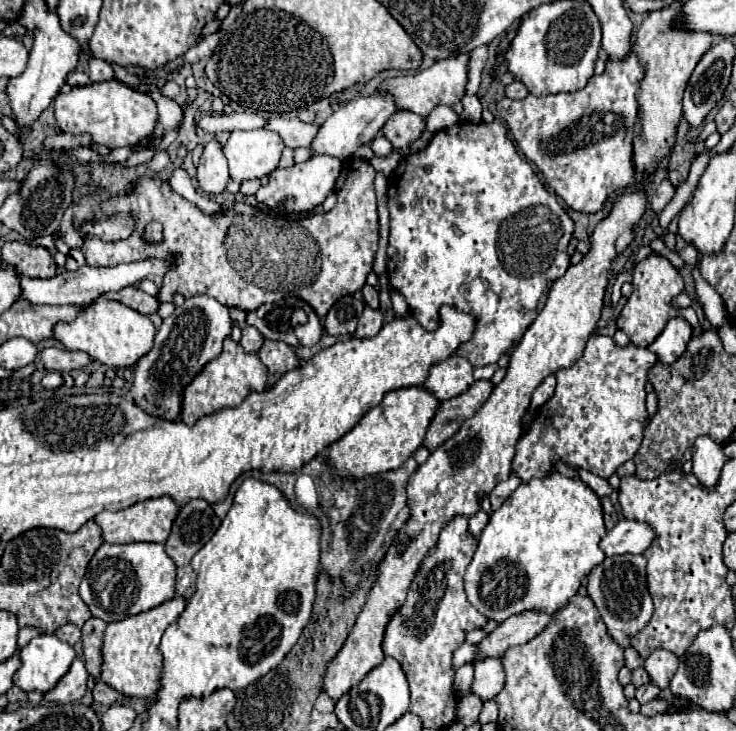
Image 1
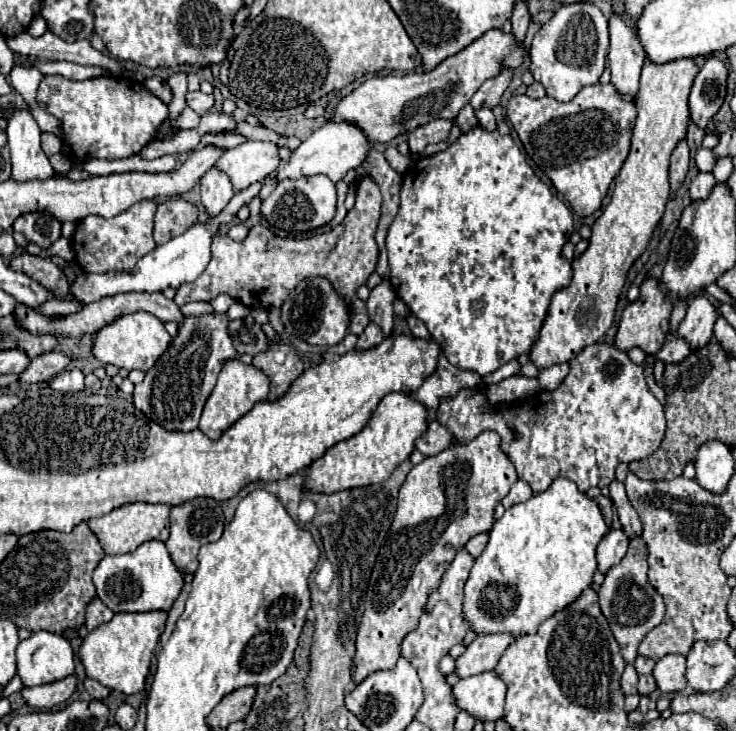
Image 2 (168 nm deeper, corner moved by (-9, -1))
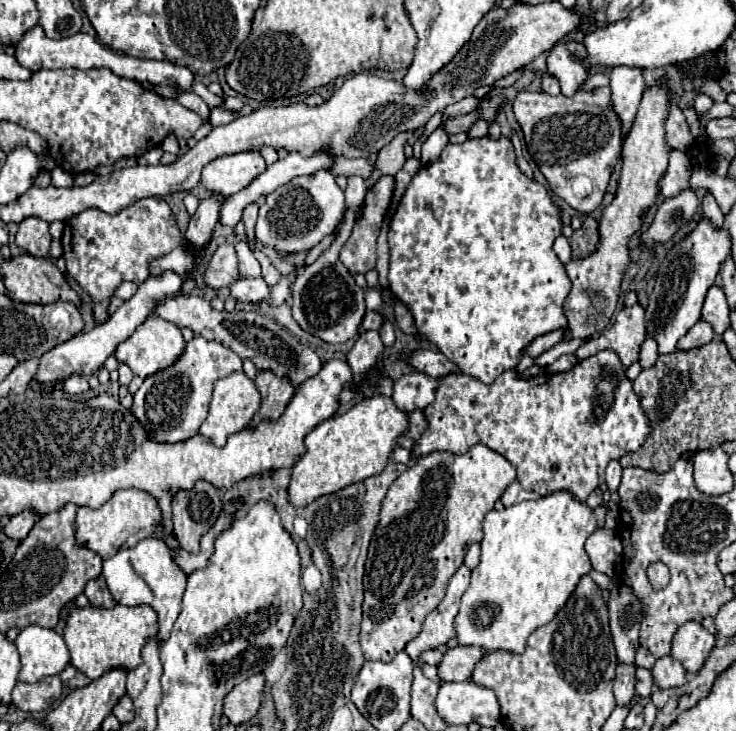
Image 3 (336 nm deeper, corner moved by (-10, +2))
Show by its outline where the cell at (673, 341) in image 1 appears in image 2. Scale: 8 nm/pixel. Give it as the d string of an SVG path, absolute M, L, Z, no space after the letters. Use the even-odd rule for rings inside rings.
M696 294L694 298L690 298L686 316L678 324L674 336L682 336L682 340L686 340L686 344L690 344L690 348L694 350L704 348L712 338L712 326L716 318L718 312L712 300L706 294Z

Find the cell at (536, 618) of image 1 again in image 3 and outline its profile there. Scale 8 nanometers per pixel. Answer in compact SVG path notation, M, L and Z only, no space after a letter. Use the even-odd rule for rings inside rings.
M479 647L449 649L437 665L439 679L441 681L467 681L475 663L481 657L483 657L483 649L479 649Z

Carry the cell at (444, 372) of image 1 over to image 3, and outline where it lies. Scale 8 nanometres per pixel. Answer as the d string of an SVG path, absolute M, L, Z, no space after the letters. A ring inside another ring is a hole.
M401 375L393 385L393 403L397 409L411 413L415 409L425 409L435 399L435 389L439 379L429 375Z

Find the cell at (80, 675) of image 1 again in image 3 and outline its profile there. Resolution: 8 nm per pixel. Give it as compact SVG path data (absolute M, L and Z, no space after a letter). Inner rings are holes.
M57 675L45 677L39 683L33 683L33 685L23 683L23 681L17 681L17 685L13 689L13 701L11 703L17 709L21 709L21 711L45 711L45 709L49 709L61 697L61 689L63 689L63 685L61 685L61 679Z

